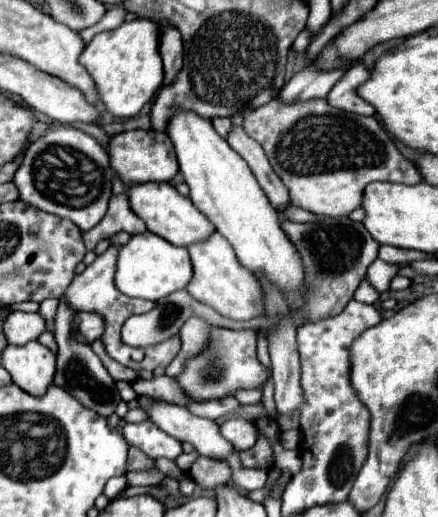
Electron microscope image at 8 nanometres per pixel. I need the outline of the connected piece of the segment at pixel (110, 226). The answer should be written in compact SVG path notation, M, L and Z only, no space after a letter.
M122 193L122 195L110 197L110 205L108 205L104 219L96 227L92 227L90 231L82 233L82 239L84 239L86 251L92 251L98 241L112 237L118 231L126 231L126 233L134 235L134 233L142 233L144 229L146 229L146 225L142 223L140 217L134 215L126 193Z

